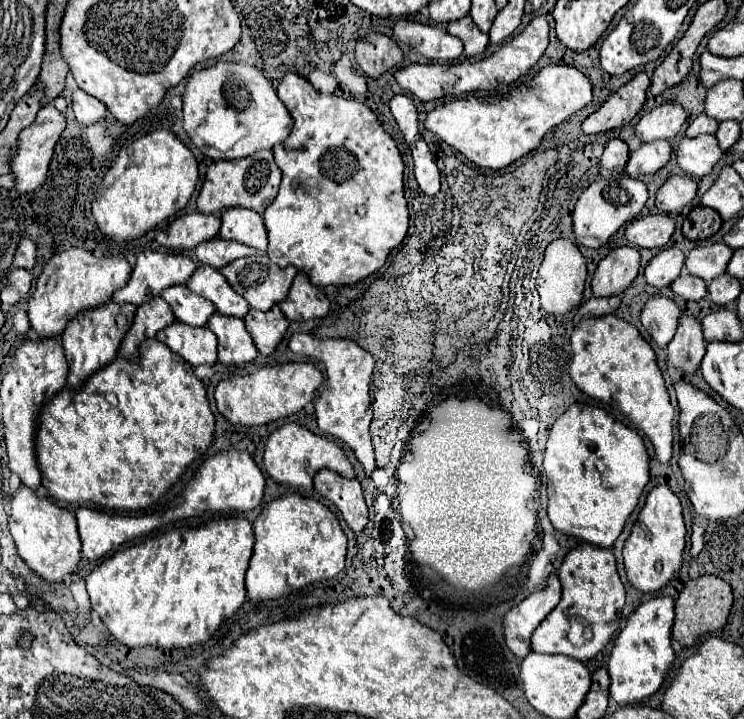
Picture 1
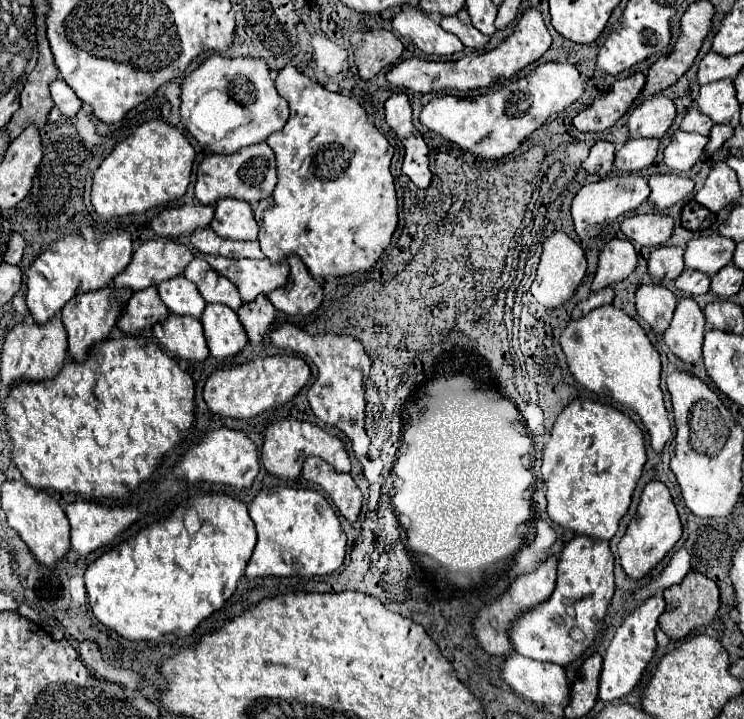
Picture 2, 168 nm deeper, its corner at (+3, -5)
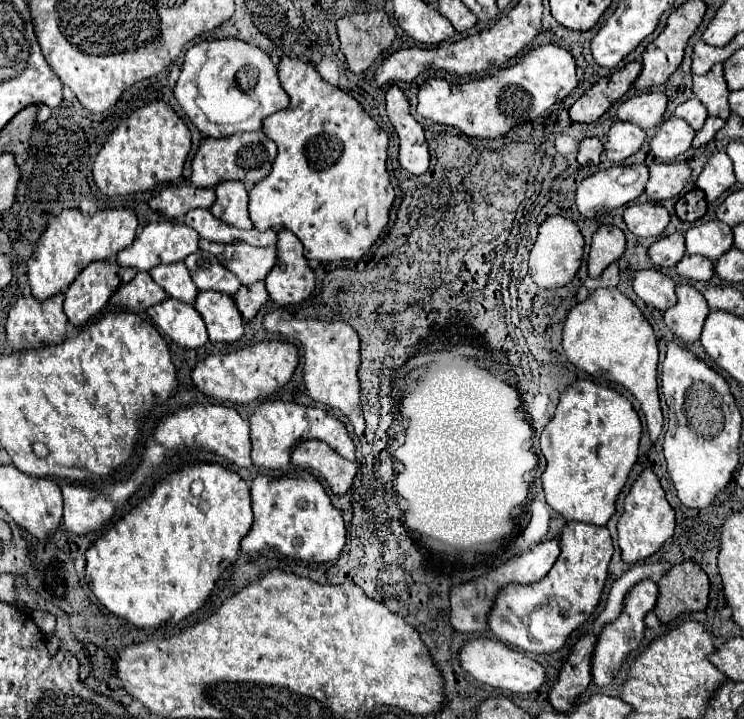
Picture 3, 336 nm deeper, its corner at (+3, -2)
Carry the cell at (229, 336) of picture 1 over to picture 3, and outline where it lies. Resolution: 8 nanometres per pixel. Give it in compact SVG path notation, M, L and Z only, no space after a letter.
M199 291L193 305L201 313L211 341L233 343L243 337L243 317L231 295L221 291Z

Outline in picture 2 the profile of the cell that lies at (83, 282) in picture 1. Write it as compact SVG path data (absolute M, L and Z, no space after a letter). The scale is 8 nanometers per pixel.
M115 232L103 238L103 242L85 242L81 236L65 236L57 240L47 252L43 252L31 268L27 268L27 306L37 324L53 320L61 308L81 292L93 292L107 288L117 274L131 262L131 236L127 232Z

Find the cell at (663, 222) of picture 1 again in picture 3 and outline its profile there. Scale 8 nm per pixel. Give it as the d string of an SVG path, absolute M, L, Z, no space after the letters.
M635 203L625 209L627 229L637 237L659 237L669 225L669 213L659 203Z

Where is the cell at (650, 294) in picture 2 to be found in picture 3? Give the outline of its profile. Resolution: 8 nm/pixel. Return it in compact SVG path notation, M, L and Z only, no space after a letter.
M657 269L637 271L633 279L633 289L649 307L655 307L659 311L669 309L669 305L677 301L673 279Z

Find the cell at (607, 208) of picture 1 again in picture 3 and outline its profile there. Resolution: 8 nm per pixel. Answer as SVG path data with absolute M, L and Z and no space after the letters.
M613 165L609 169L603 169L587 179L581 181L577 187L577 209L585 217L597 217L603 211L611 211L617 207L623 207L631 201L635 201L643 191L645 183L649 179L649 169L645 165Z

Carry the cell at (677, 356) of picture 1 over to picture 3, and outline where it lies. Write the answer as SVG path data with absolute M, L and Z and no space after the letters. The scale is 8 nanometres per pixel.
M677 285L675 295L677 303L663 313L665 323L685 343L693 343L701 335L709 305L693 285Z

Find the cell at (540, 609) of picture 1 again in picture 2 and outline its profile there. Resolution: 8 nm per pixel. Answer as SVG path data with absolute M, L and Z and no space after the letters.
M551 556L543 564L539 564L539 568L535 572L519 576L499 600L495 600L491 606L487 606L487 608L483 608L479 612L479 616L475 620L475 634L477 634L479 644L489 654L509 656L513 652L513 644L511 644L511 638L509 638L509 630L521 618L521 614L527 614L529 610L533 610L535 606L543 604L553 594L553 590L555 590L555 570L557 570L557 560Z

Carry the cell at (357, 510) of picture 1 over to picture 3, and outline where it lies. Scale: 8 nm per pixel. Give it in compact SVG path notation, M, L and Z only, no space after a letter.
M319 439L297 443L291 453L291 463L299 469L309 469L323 475L335 495L347 493L357 471L357 465L353 461L347 461Z

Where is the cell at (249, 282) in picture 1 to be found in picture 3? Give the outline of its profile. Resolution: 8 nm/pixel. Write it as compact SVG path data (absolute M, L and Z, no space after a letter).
M199 241L203 251L213 253L223 267L233 271L243 285L265 279L275 263L275 247L253 247L247 243L213 243Z

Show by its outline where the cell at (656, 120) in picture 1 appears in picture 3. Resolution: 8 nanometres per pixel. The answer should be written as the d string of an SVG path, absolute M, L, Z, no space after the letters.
M641 93L627 101L623 101L617 109L617 117L621 121L629 121L639 125L641 129L659 127L663 121L663 113L667 109L667 97L663 93Z

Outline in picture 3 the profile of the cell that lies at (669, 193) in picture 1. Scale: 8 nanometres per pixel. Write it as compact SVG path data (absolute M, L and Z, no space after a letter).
M683 161L651 163L649 171L651 171L651 177L647 181L645 195L653 203L659 203L659 201L679 195L691 175L691 167Z

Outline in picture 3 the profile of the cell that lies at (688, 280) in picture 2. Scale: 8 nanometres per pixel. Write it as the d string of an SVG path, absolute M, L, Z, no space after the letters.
M685 255L677 267L677 275L693 281L709 281L713 277L713 261L703 255Z

